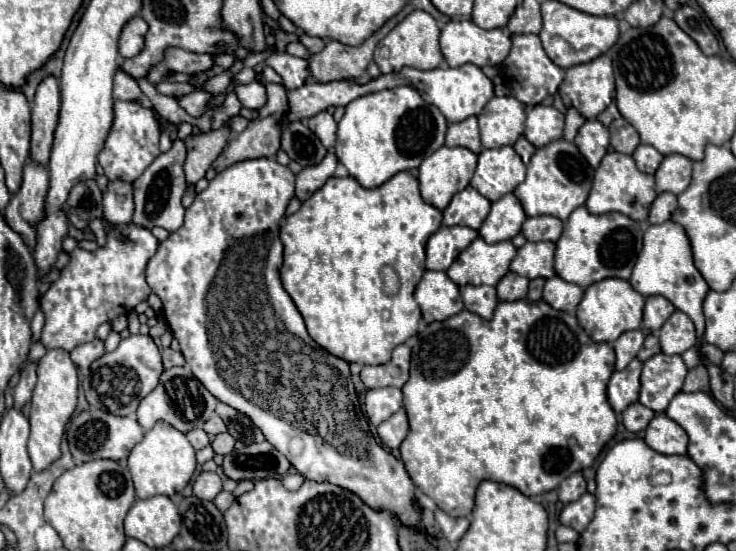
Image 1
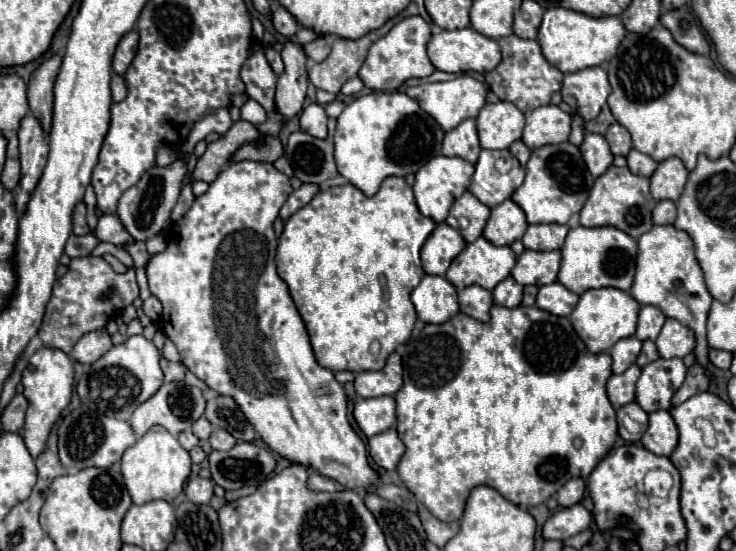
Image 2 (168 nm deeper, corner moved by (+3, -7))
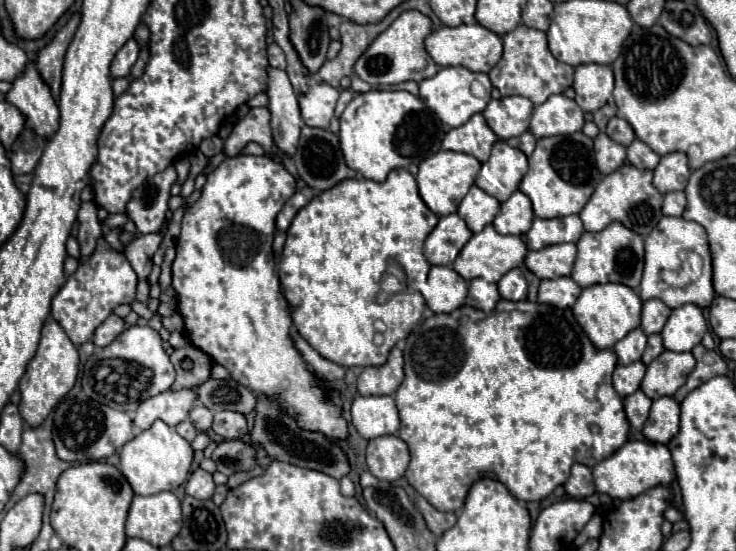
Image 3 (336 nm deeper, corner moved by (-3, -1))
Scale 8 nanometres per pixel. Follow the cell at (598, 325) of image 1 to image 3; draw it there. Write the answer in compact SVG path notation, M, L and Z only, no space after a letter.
M621 283L591 285L591 287L581 291L577 303L573 305L573 315L595 347L613 349L619 339L623 339L629 331L639 327L641 299L631 287L621 285Z

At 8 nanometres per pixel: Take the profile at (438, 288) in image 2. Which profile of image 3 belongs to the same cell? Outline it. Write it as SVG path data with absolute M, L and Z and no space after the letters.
M431 267L425 283L419 285L427 307L433 313L449 313L465 303L469 283L451 267Z

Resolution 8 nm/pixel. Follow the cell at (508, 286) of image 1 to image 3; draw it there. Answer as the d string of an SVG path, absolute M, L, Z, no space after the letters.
M519 267L511 269L507 275L503 275L501 281L497 283L497 287L499 287L499 293L503 299L511 299L511 301L527 299L527 281Z

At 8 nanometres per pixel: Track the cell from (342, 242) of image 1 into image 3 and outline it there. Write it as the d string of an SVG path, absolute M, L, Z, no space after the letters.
M407 169L391 171L383 183L345 179L313 197L287 229L287 243L279 261L283 297L287 299L289 313L299 335L321 357L337 365L383 365L391 347L399 339L405 339L413 325L423 317L425 299L415 287L427 280L431 265L423 255L423 243L437 221L439 217L423 203L415 177Z

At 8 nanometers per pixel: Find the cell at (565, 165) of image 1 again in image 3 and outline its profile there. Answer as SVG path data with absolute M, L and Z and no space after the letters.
M581 131L573 135L553 135L537 141L533 155L529 157L529 171L523 177L519 191L523 191L531 199L537 217L553 219L559 215L579 213L593 195L601 177L603 175L595 165L593 139L589 139Z

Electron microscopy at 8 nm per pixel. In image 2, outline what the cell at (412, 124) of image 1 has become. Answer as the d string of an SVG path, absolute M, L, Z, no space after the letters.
M379 91L357 97L337 117L334 139L334 158L337 171L367 197L377 193L385 177L405 177L417 173L429 159L441 155L443 129L425 113L415 99L405 93Z

